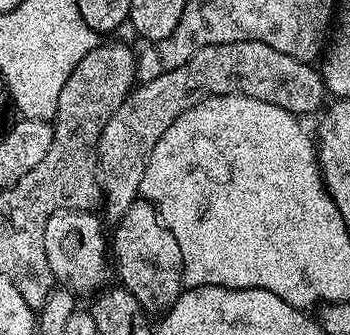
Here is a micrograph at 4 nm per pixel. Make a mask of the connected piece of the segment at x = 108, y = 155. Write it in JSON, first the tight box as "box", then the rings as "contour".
{"box":[96,42,328,220],"contour":[[[233,42],[200,48],[200,52],[196,52],[192,60],[180,64],[180,68],[172,68],[172,72],[164,72],[164,76],[156,76],[156,80],[135,85],[124,104],[112,112],[112,120],[104,124],[96,153],[101,193],[106,214],[111,220],[122,218],[139,197],[146,159],[152,148],[156,148],[156,140],[160,140],[172,125],[172,120],[206,98],[229,94],[252,96],[256,100],[276,104],[276,108],[284,108],[295,116],[321,111],[328,98],[321,73],[311,63],[276,52],[276,48],[268,44]]]}

